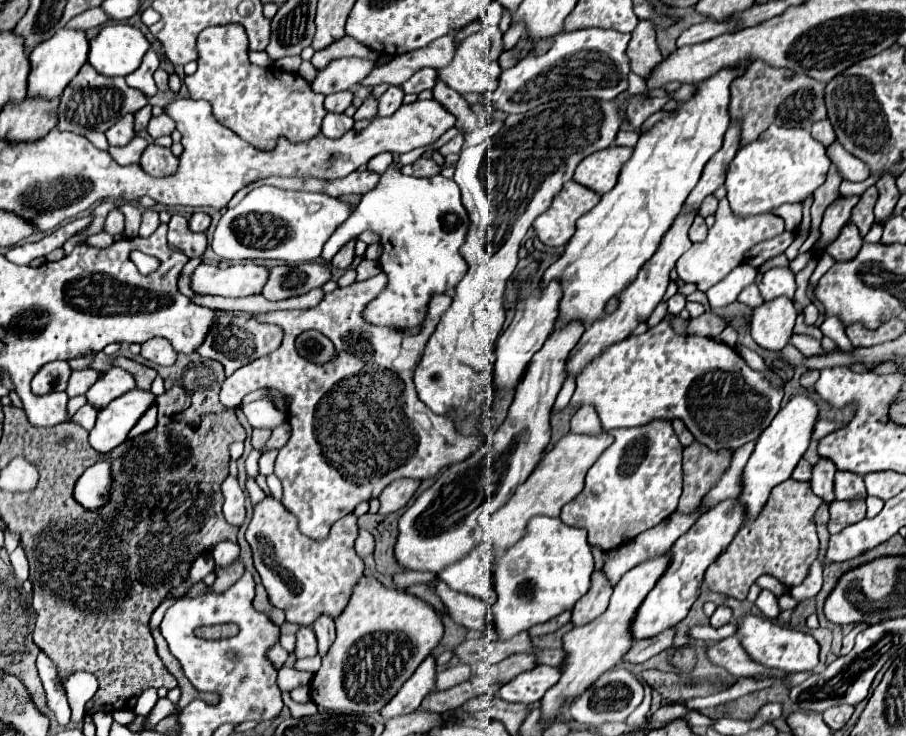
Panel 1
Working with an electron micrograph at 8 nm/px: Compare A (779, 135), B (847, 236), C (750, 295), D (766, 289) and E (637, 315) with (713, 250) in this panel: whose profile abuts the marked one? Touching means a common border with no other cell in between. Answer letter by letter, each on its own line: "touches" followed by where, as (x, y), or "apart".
A: touches (744, 217)
B: apart
C: apart
D: apart
E: touches (682, 254)

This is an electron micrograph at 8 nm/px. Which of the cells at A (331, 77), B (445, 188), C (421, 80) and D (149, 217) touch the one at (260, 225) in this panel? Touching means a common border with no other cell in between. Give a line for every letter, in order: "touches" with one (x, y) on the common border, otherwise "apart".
A: apart
B: touches (333, 232)
C: apart
D: apart

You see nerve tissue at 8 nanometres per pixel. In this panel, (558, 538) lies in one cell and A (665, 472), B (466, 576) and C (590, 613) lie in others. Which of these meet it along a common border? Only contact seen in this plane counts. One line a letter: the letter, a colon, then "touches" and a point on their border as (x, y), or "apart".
A: touches (580, 527)
B: touches (493, 577)
C: touches (587, 591)

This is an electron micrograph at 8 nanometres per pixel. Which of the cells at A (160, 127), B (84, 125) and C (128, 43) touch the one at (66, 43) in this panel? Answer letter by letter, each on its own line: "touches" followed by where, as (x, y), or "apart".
A: apart
B: touches (72, 78)
C: touches (88, 51)

